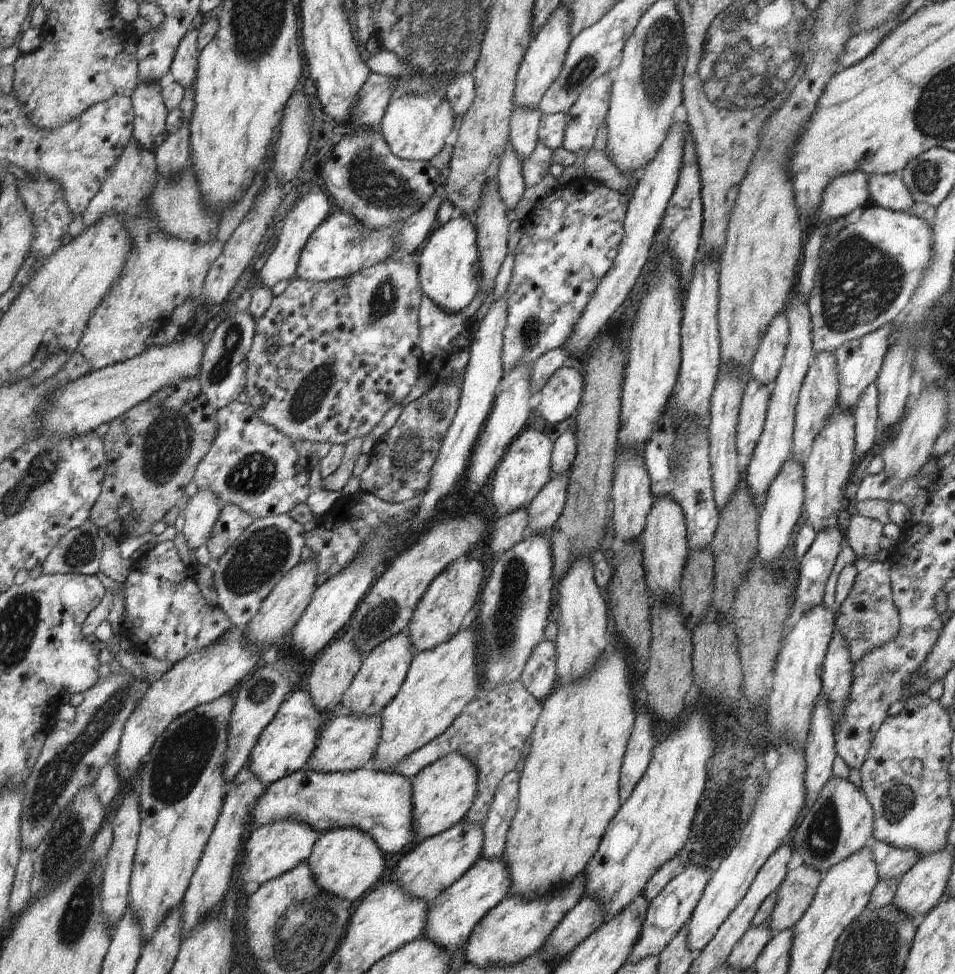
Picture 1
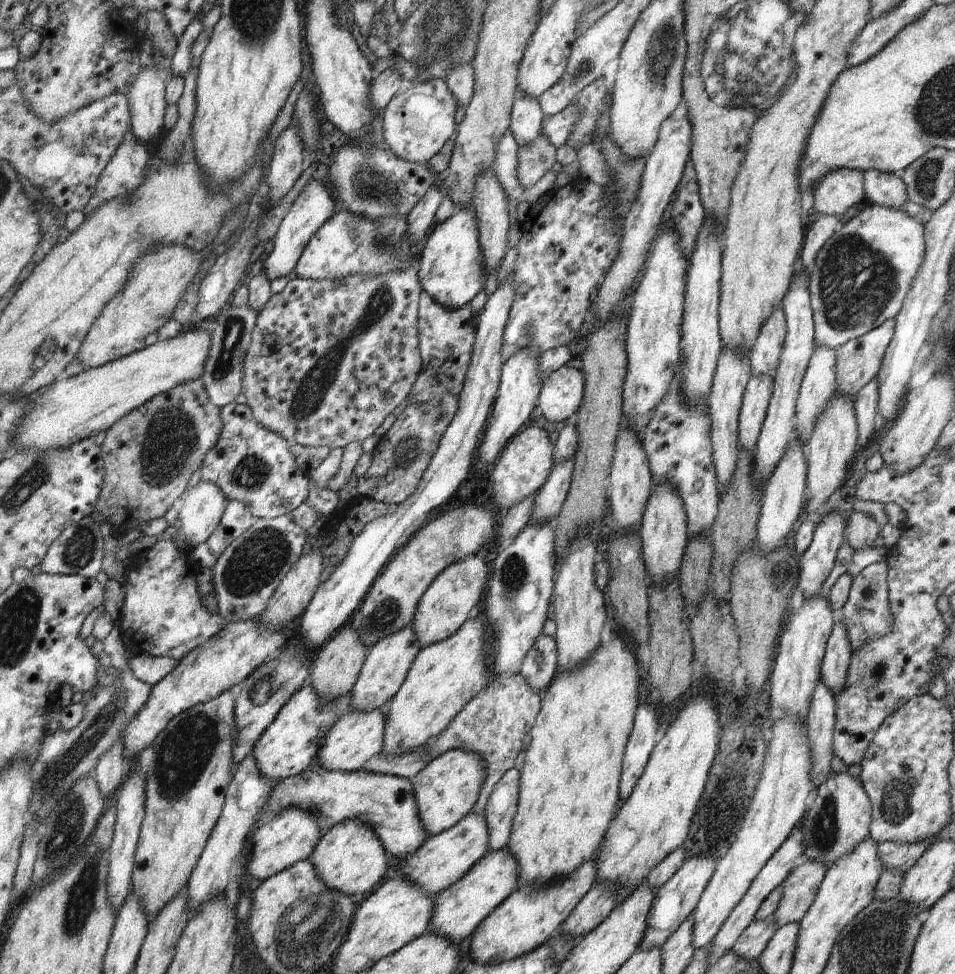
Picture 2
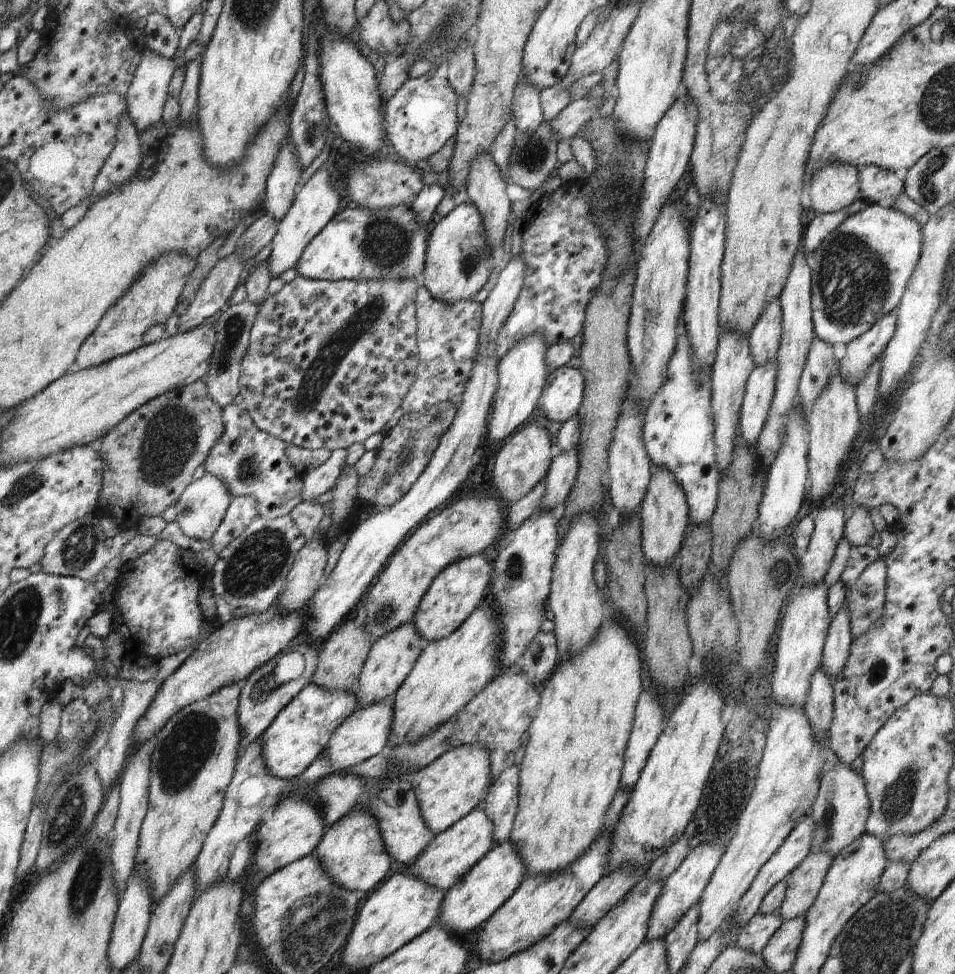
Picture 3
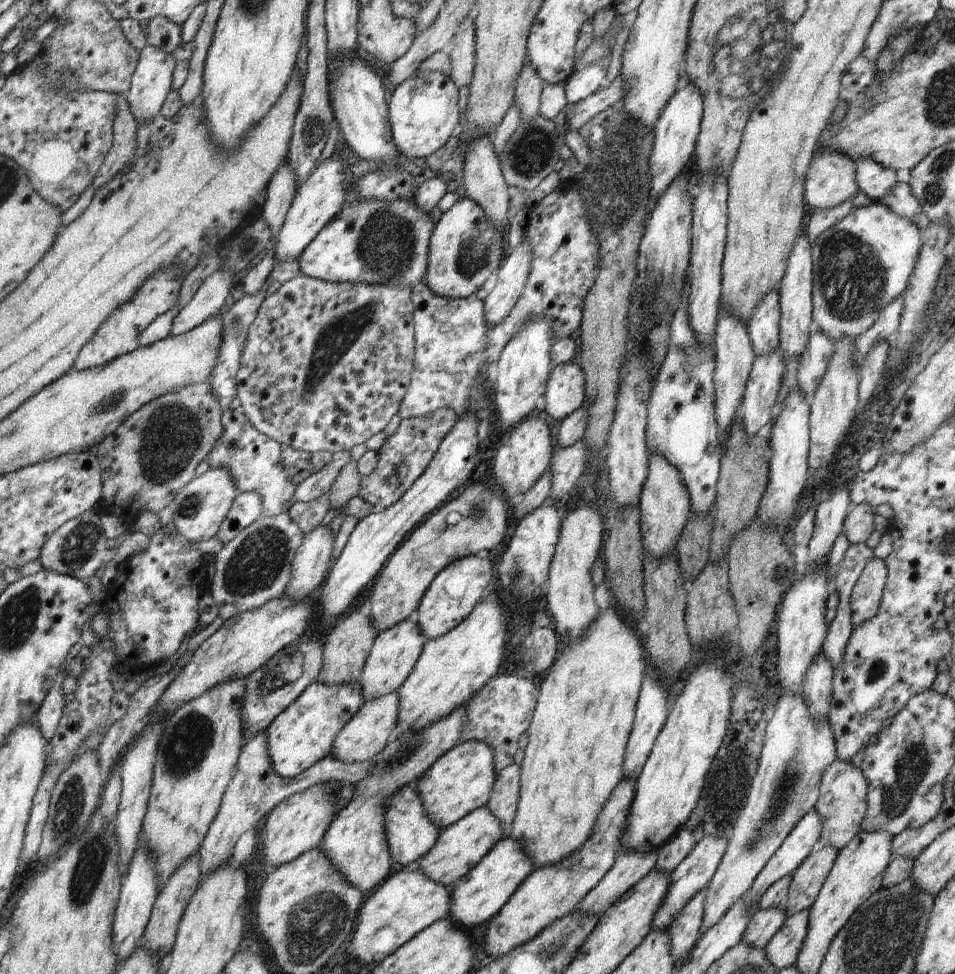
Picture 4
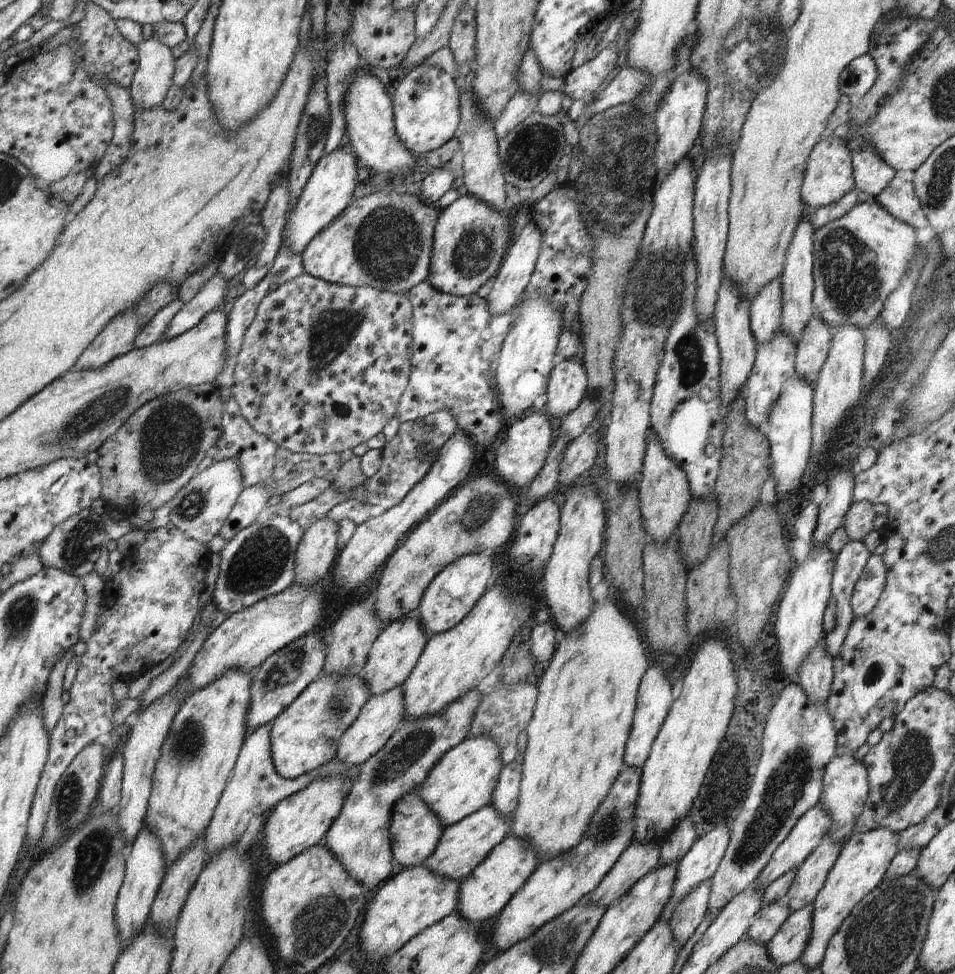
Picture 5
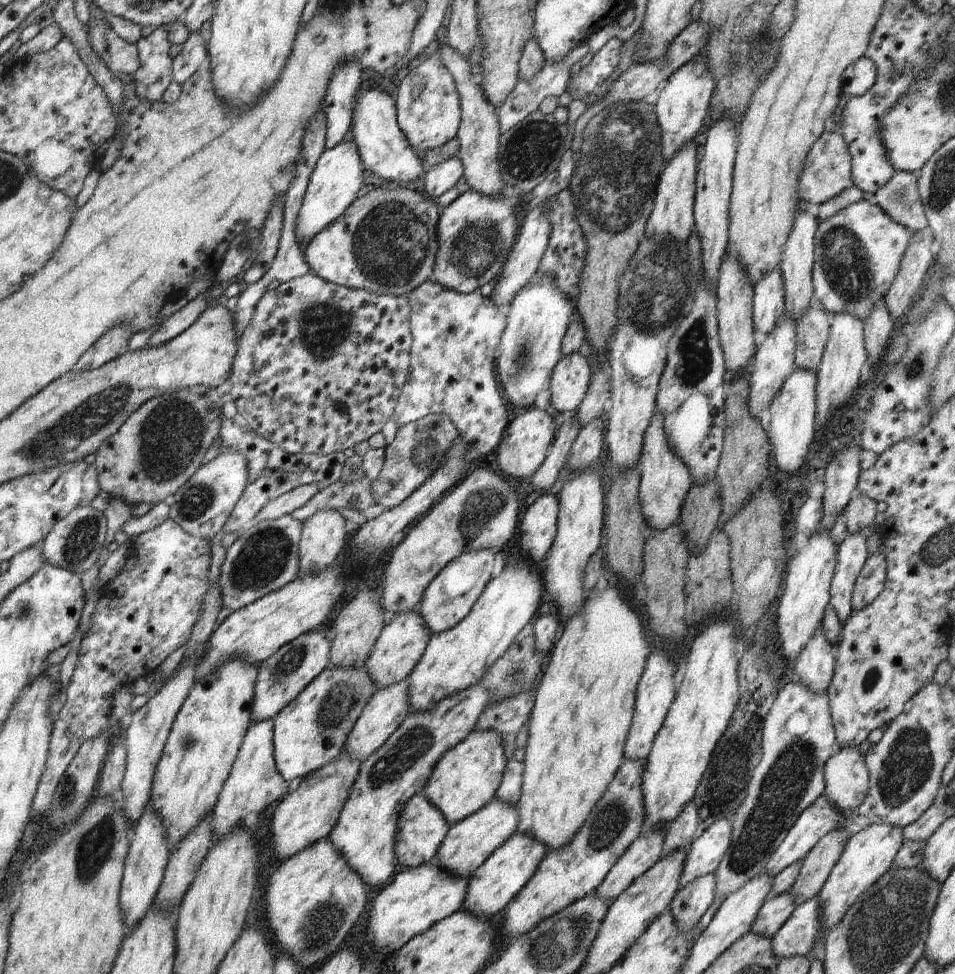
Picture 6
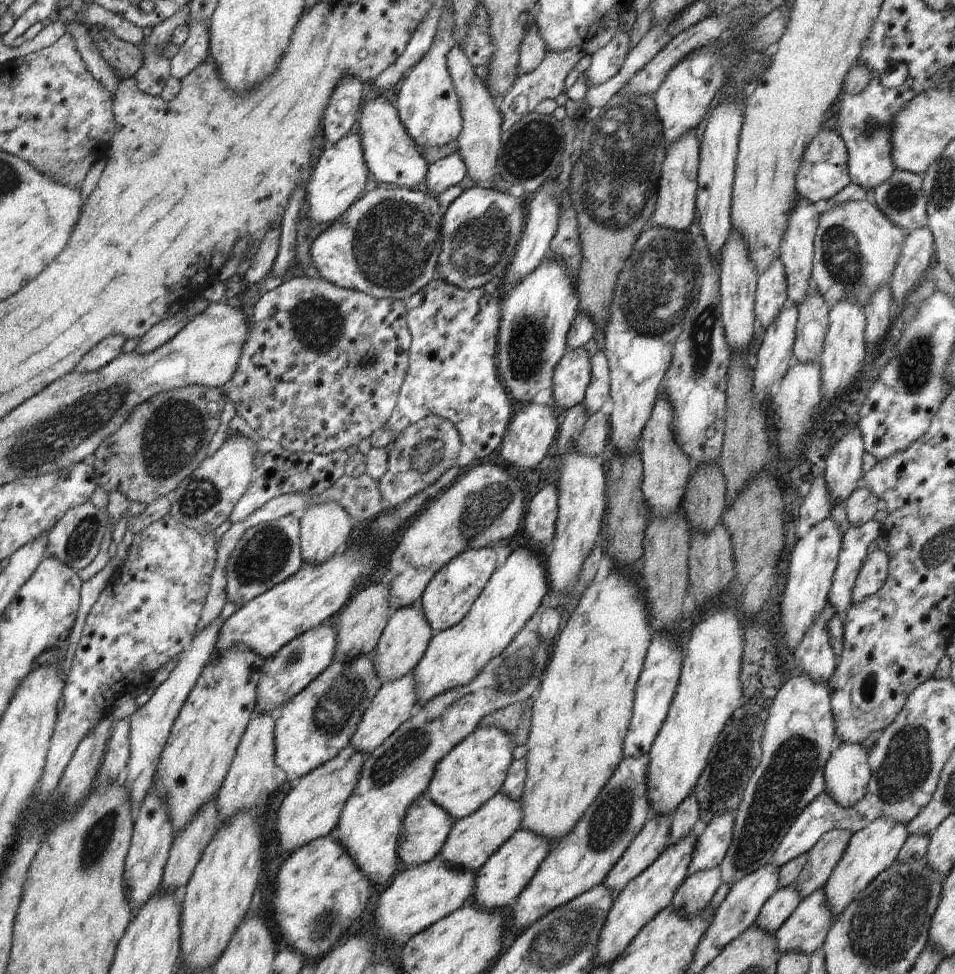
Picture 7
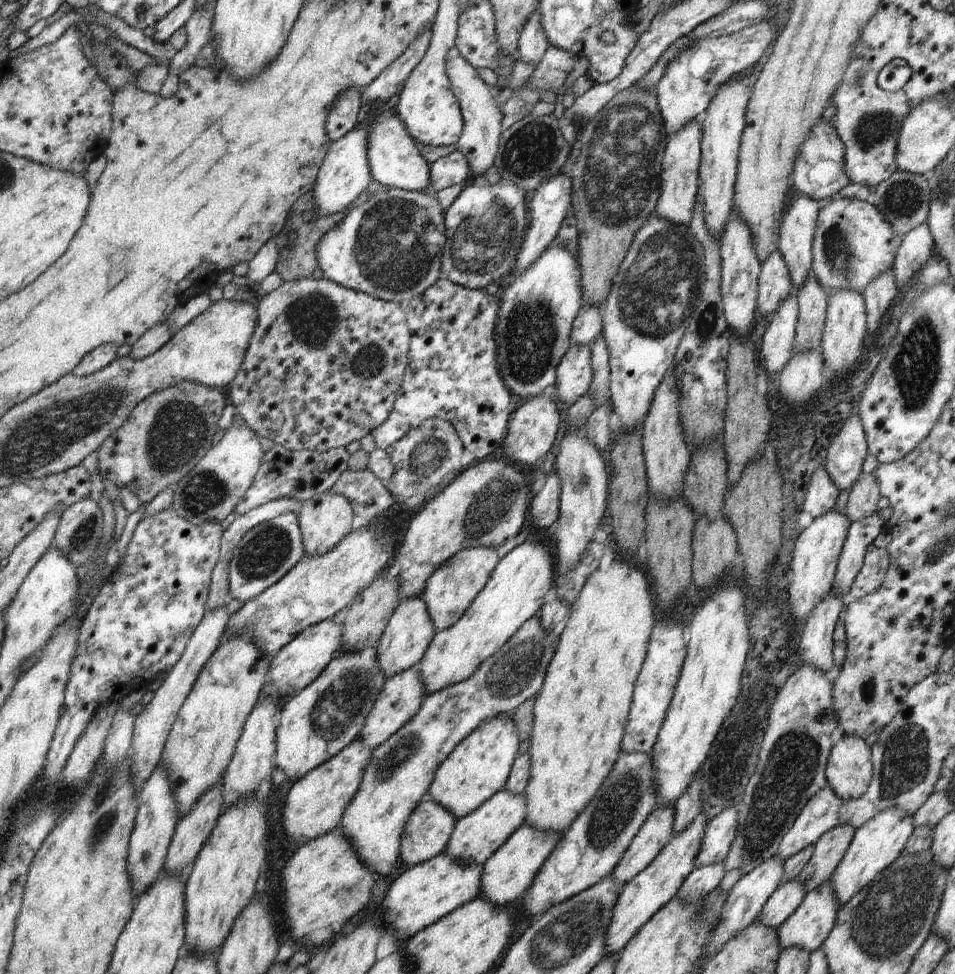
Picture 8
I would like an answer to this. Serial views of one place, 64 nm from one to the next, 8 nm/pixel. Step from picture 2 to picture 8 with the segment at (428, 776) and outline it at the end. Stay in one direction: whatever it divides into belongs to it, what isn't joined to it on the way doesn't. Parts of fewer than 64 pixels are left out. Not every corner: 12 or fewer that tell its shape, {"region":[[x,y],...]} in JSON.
{"region":[[482,722],[438,766],[427,797],[457,820],[505,789],[520,740]]}

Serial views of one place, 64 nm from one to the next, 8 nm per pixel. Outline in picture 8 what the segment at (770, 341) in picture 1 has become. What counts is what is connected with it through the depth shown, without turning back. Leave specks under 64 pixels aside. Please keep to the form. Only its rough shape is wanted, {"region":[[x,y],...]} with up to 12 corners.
{"region":[[774,250],[761,264],[757,310],[771,316],[791,295],[790,270]]}

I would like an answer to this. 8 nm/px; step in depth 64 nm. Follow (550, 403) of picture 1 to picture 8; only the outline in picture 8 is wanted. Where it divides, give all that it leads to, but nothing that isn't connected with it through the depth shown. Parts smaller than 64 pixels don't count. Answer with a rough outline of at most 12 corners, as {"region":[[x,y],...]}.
{"region":[[572,345],[556,368],[556,400],[573,406],[590,390],[591,351]]}

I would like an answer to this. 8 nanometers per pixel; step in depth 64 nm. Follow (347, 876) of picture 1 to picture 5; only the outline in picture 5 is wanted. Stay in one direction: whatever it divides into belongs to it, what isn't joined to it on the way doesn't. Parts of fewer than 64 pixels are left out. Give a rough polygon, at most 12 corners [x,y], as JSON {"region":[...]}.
{"region":[[470,690],[359,766],[323,844],[366,891],[393,877],[394,804],[469,736]]}

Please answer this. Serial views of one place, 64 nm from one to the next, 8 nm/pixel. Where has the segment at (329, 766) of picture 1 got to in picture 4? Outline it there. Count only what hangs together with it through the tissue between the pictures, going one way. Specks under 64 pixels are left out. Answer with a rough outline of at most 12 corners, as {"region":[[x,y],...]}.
{"region":[[397,691],[366,701],[330,757],[372,761],[396,732]]}

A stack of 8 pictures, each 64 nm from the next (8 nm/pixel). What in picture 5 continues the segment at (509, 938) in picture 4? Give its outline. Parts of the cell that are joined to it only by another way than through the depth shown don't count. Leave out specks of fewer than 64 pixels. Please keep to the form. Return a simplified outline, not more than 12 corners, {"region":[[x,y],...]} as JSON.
{"region":[[642,768],[620,772],[580,844],[499,913],[504,953],[596,890],[634,840]]}

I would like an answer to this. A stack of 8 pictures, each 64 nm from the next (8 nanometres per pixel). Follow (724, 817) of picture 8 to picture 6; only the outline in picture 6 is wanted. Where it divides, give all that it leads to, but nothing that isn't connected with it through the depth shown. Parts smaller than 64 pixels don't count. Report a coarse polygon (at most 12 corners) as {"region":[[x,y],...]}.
{"region":[[717,820],[690,846],[680,888],[716,873],[732,842],[732,824]]}

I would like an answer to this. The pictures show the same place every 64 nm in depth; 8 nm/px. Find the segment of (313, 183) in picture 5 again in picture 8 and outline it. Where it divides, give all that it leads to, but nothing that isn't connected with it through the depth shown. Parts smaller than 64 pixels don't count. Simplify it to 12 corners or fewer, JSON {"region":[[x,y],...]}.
{"region":[[368,130],[330,143],[313,188],[324,216],[371,184]]}

